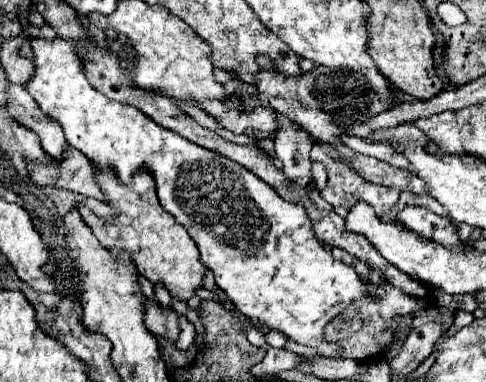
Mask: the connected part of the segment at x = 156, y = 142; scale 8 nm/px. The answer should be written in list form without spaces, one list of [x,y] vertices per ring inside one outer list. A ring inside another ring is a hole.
[[[31,38],[31,50],[33,50],[33,58],[31,58],[33,74],[27,80],[25,90],[33,96],[33,100],[39,104],[39,108],[49,118],[61,124],[67,144],[83,152],[91,160],[93,166],[101,170],[113,170],[119,182],[123,184],[129,184],[135,172],[139,170],[149,172],[155,178],[157,196],[159,196],[161,206],[169,214],[173,214],[181,226],[187,228],[189,236],[195,240],[201,252],[203,266],[213,272],[217,286],[227,294],[227,298],[233,302],[233,306],[241,314],[249,318],[257,318],[273,330],[281,330],[283,334],[287,334],[291,340],[299,344],[317,348],[327,358],[339,356],[337,352],[341,350],[341,356],[347,356],[353,360],[381,356],[387,344],[393,340],[391,332],[395,330],[409,332],[411,328],[421,326],[423,322],[429,322],[429,320],[443,322],[445,330],[451,326],[453,316],[447,310],[439,310],[425,300],[419,302],[417,298],[407,298],[407,294],[403,294],[401,290],[395,290],[395,286],[387,282],[383,286],[363,284],[351,266],[335,260],[331,252],[327,252],[317,242],[313,224],[303,204],[293,204],[293,202],[283,200],[267,182],[247,172],[237,162],[213,150],[207,150],[203,146],[197,146],[181,138],[177,132],[171,132],[155,124],[149,116],[145,116],[135,106],[109,100],[101,92],[97,92],[85,76],[85,62],[83,58],[79,58],[75,42],[65,40],[65,38],[55,38],[55,40]],[[371,294],[379,296],[381,300],[371,300],[369,298]],[[345,300],[355,300],[361,312],[361,318],[365,320],[365,328],[363,332],[357,332],[339,344],[329,344],[323,340],[323,326],[345,308]]]

